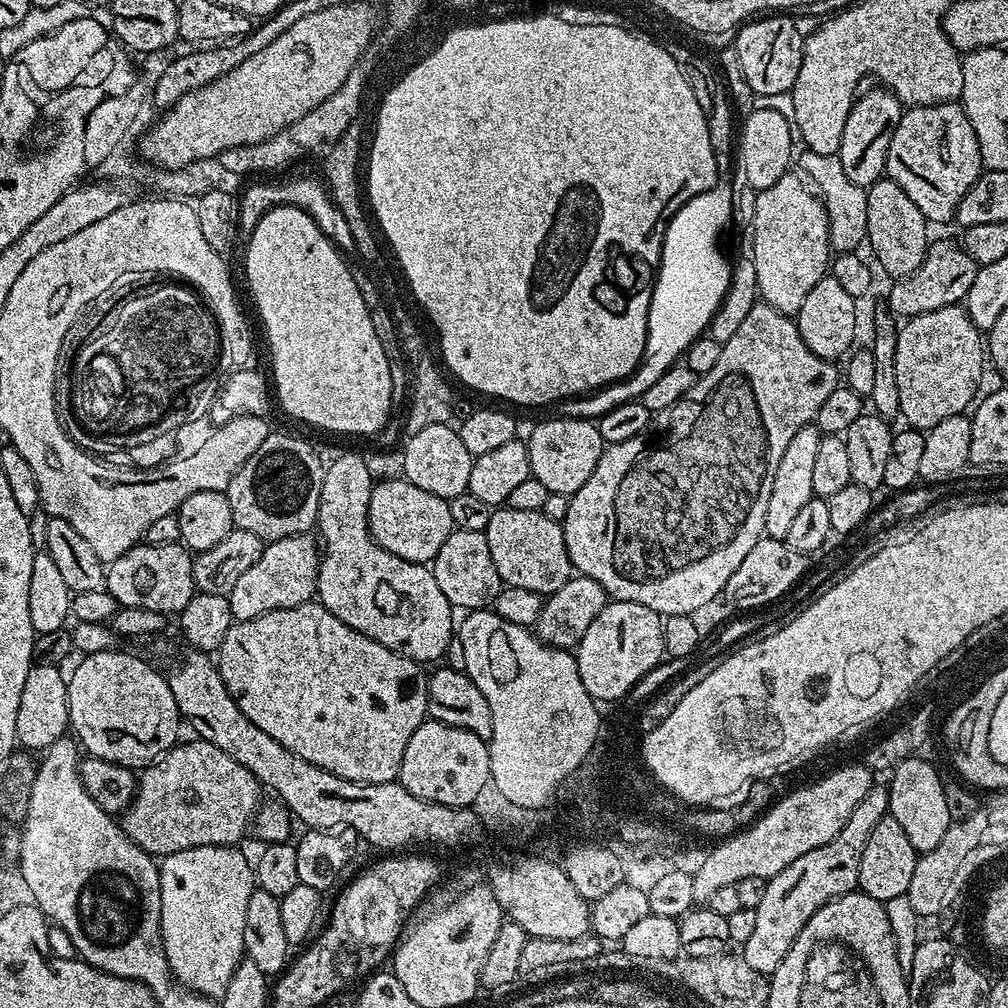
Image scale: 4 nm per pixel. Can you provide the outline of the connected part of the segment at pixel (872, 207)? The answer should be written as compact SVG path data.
M881 178L877 184L867 189L868 194L868 238L867 247L872 247L871 255L893 278L903 278L914 274L922 266L928 253L930 221L906 198L906 190L892 180Z

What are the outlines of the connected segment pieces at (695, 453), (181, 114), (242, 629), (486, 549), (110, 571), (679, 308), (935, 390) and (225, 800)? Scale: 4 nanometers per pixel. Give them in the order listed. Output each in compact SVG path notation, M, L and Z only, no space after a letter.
M758 302L751 310L750 314L744 321L742 326L738 326L738 330L734 334L734 338L730 338L722 344L722 354L718 358L718 362L714 366L714 370L703 373L697 379L693 388L688 392L684 399L674 402L674 406L670 406L666 410L655 413L646 430L642 430L642 434L638 434L638 438L629 438L627 442L618 442L617 444L607 445L602 454L602 458L598 458L598 466L594 466L594 474L590 474L590 478L586 478L586 486L582 486L582 490L578 490L568 501L568 509L566 510L566 518L562 522L564 525L564 541L566 542L566 550L568 557L572 563L573 569L581 576L589 576L594 578L594 582L598 582L604 587L612 600L625 600L626 602L634 602L646 606L650 610L660 613L661 617L666 616L692 616L696 614L699 608L704 608L716 595L723 593L730 582L730 574L734 574L734 570L738 570L738 566L742 566L742 558L746 558L746 554L750 554L750 550L754 550L754 546L764 536L764 519L766 518L766 506L770 502L770 486L774 486L774 474L778 474L778 462L782 462L782 454L786 450L786 446L790 446L790 438L794 438L803 424L809 424L815 421L816 412L822 406L822 402L826 402L826 398L841 383L842 372L836 369L837 365L831 360L823 360L818 358L818 354L814 354L806 342L802 342L800 332L796 329L796 321L791 316L784 316L778 310L774 310L766 303Z
M351 2L298 18L266 50L250 54L225 76L195 88L168 108L161 115L164 117L143 133L147 159L157 168L184 168L200 159L219 158L231 148L272 139L342 87L374 39L371 28L367 6Z
M319 602L235 621L226 630L226 638L222 638L218 667L238 710L258 730L266 730L274 742L286 746L298 758L359 784L393 783L399 777L406 744L428 716L428 676L420 676L417 661L405 660L374 642L374 638L366 638L366 634L346 626Z
M456 528L442 543L437 556L430 561L434 578L438 582L438 590L446 594L453 609L484 610L495 601L502 587L500 575L494 566L494 558L490 558L490 542L482 532Z
M141 542L107 565L106 590L117 605L178 614L198 591L192 573L193 559L193 553L179 543L154 546Z
M720 186L690 198L690 202L686 202L675 212L672 221L668 223L668 229L664 232L664 252L660 255L656 286L652 289L652 305L648 311L648 341L644 347L644 359L640 361L631 376L593 391L583 398L569 399L563 405L563 407L565 406L563 412L565 417L599 418L610 410L614 410L614 406L643 397L644 391L650 386L654 386L654 382L658 382L658 378L662 378L664 371L677 363L687 353L689 346L711 325L712 316L719 304L723 302L728 289L730 260L720 253L720 235L723 234L724 227L732 220L733 207L733 189Z
M960 304L905 319L896 333L896 377L903 423L927 430L938 426L942 418L967 413L977 399L984 364L986 368L985 337Z
M192 738L189 744L177 743L176 747L139 773L134 799L122 813L122 827L136 845L154 858L163 858L178 850L190 850L194 846L236 846L241 843L239 840L243 838L244 831L249 831L262 800L260 792L260 781L253 772L246 770L246 766L218 750L218 746Z

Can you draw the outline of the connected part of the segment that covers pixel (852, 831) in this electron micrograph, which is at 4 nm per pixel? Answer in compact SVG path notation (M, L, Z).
M873 786L866 798L854 810L852 817L842 826L842 830L833 840L802 854L802 858L794 858L790 866L786 866L778 874L769 876L763 885L764 893L760 901L754 904L754 930L750 938L742 946L742 955L746 963L757 974L771 974L778 970L782 958L794 946L798 934L814 918L814 914L826 902L847 892L857 891L860 883L860 867L862 866L862 850L866 850L866 842L870 838L874 826L882 817L889 815L888 789L884 786Z

